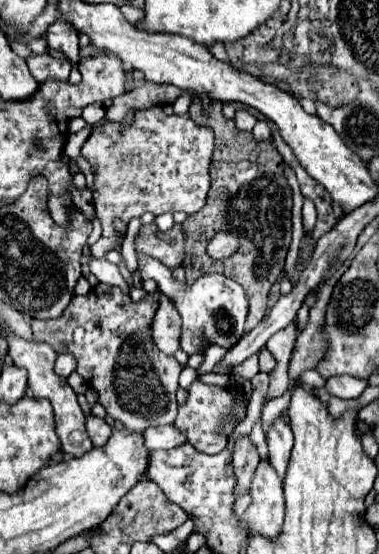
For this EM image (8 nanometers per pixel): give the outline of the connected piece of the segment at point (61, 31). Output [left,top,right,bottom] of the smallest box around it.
[47,19,79,63]

